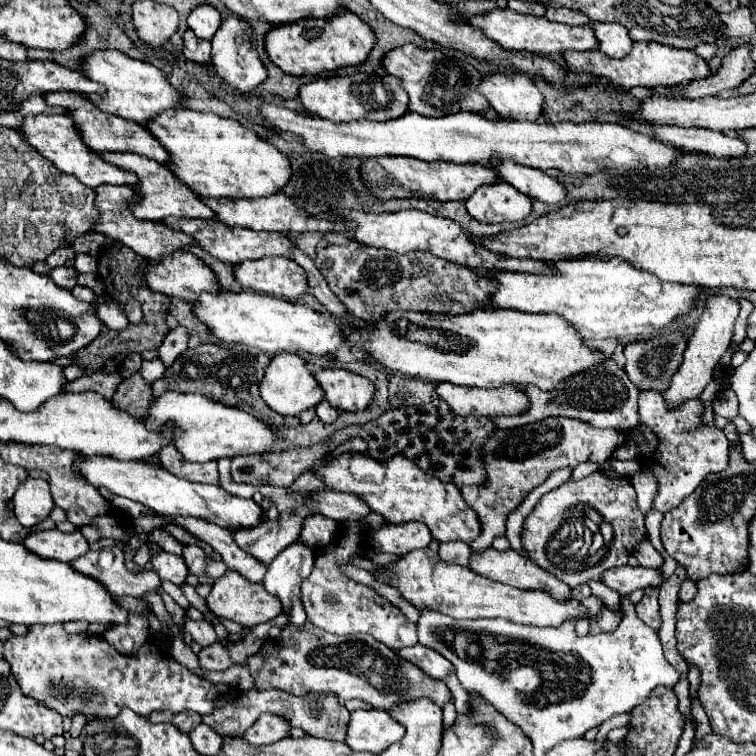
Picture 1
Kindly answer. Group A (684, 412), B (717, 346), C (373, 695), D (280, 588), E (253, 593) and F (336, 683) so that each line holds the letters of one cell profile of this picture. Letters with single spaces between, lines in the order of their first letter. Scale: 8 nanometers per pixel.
A
B
C F
D
E

